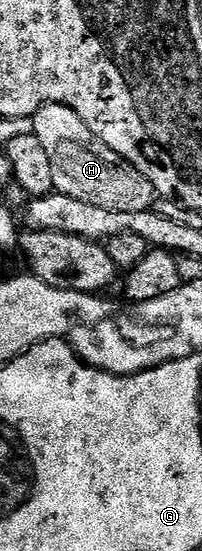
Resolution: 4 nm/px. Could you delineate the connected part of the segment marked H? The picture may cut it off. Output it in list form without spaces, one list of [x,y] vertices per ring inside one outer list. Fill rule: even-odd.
[[[43,105],[33,118],[33,132],[41,139],[53,166],[55,192],[69,195],[69,199],[81,199],[81,203],[93,203],[104,211],[122,213],[150,213],[156,208],[157,194],[153,183],[137,171],[117,151],[110,149],[73,111],[64,105]]]

